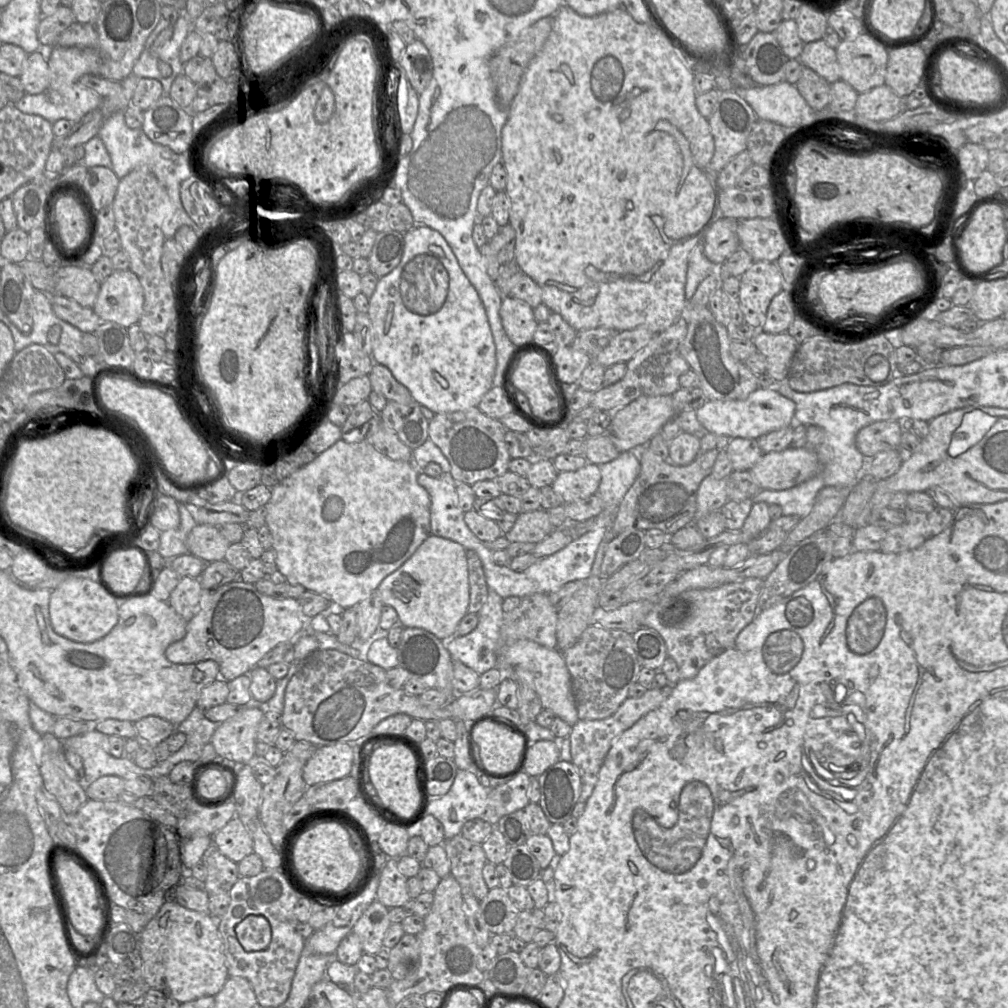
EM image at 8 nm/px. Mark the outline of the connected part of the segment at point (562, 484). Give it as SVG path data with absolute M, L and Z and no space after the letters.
M587 463L576 471L559 472L551 487L563 504L566 504L594 495L600 481L598 465Z

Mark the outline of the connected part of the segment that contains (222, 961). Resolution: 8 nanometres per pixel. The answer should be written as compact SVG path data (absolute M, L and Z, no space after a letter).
M177 901L165 902L140 933L143 981L181 1003L219 993L229 978L219 919L188 909Z

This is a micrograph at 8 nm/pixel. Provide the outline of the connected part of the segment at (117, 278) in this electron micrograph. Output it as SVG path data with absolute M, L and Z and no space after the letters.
M115 270L101 284L93 310L102 321L116 322L126 328L138 323L144 304L144 291L139 278L131 270Z

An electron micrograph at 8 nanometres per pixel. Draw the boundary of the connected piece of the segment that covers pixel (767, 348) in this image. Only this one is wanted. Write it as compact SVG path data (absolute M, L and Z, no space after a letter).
M759 330L753 339L757 352L767 361L767 374L776 382L786 382L793 357L799 347L789 333L771 334Z

